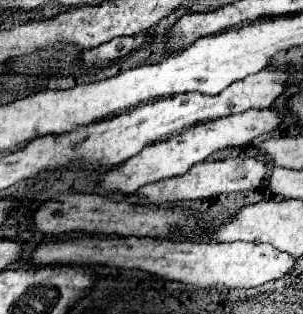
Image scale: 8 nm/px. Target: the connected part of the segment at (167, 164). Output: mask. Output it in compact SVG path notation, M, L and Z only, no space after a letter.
M249 109L237 115L229 115L229 117L221 117L215 121L207 121L207 123L199 123L183 133L173 135L171 139L159 141L155 145L145 147L139 155L135 155L133 159L125 161L119 169L109 171L103 179L101 185L105 189L111 191L121 191L121 193L135 193L139 187L153 183L153 181L161 181L161 179L169 179L169 177L177 177L177 175L185 175L193 165L205 161L211 153L225 149L225 147L239 147L239 145L249 145L255 137L259 137L261 133L273 131L277 125L281 123L281 117L275 115L271 109Z

